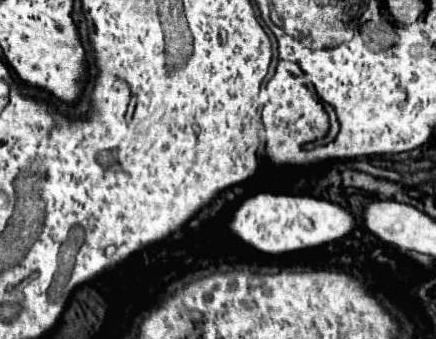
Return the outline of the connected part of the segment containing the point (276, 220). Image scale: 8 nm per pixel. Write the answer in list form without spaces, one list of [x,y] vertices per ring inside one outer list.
[[[258,193],[254,197],[248,197],[236,209],[234,219],[230,221],[230,229],[250,247],[268,255],[282,255],[282,253],[312,249],[312,247],[330,243],[324,239],[344,237],[346,233],[354,229],[354,215],[346,207],[324,201],[324,199]]]

